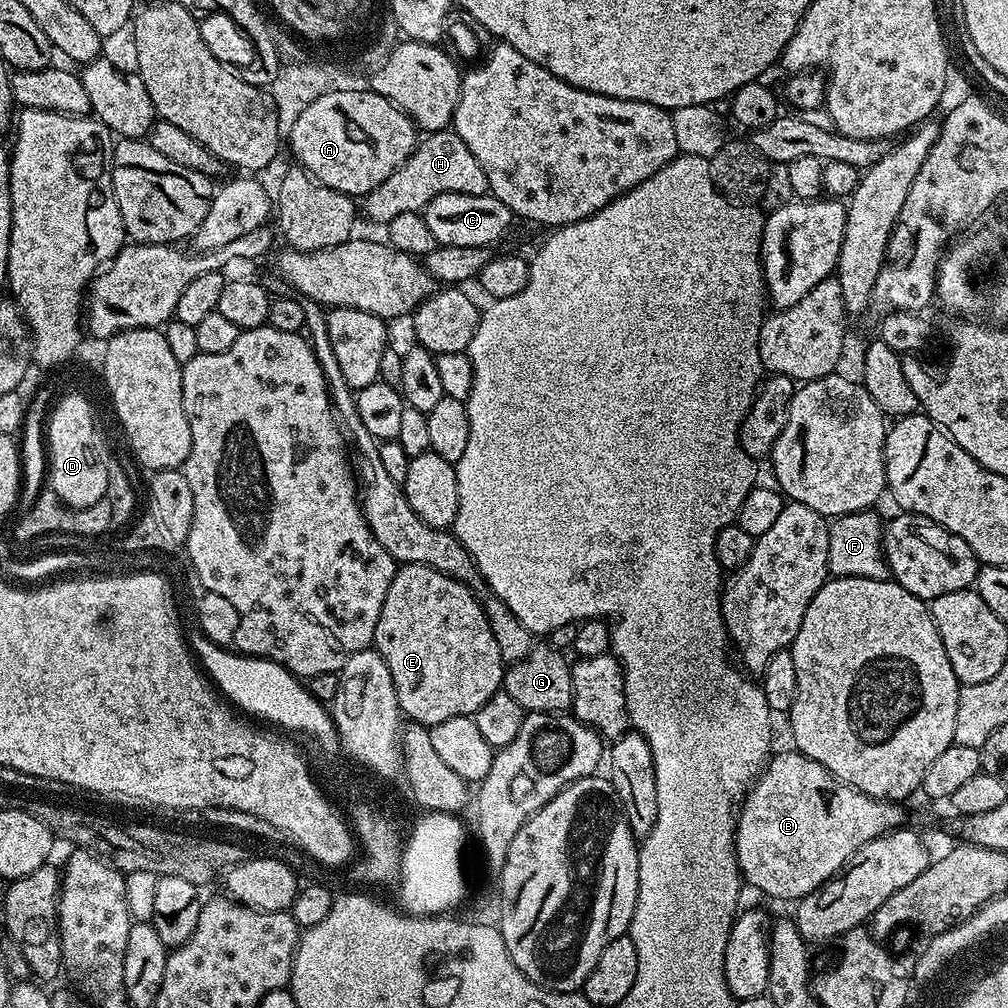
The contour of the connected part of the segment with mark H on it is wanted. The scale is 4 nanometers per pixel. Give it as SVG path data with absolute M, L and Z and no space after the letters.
M445 130L425 135L406 158L406 162L402 162L402 166L398 166L398 170L394 170L394 174L390 174L386 182L363 197L362 212L370 219L377 220L380 226L386 226L391 220L398 218L398 214L420 212L438 194L451 192L471 196L489 195L486 174L482 174L478 158L470 154L470 146L466 146L466 142L462 142L462 138L454 130Z

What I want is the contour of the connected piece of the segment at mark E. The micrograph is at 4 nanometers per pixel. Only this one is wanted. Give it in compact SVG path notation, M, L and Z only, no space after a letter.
M400 564L397 567L390 590L386 590L386 602L382 602L382 614L378 614L378 626L372 639L375 652L386 662L386 670L390 670L401 713L420 725L431 726L459 716L475 717L478 709L495 692L501 691L504 683L506 663L477 593L462 581L429 565Z

